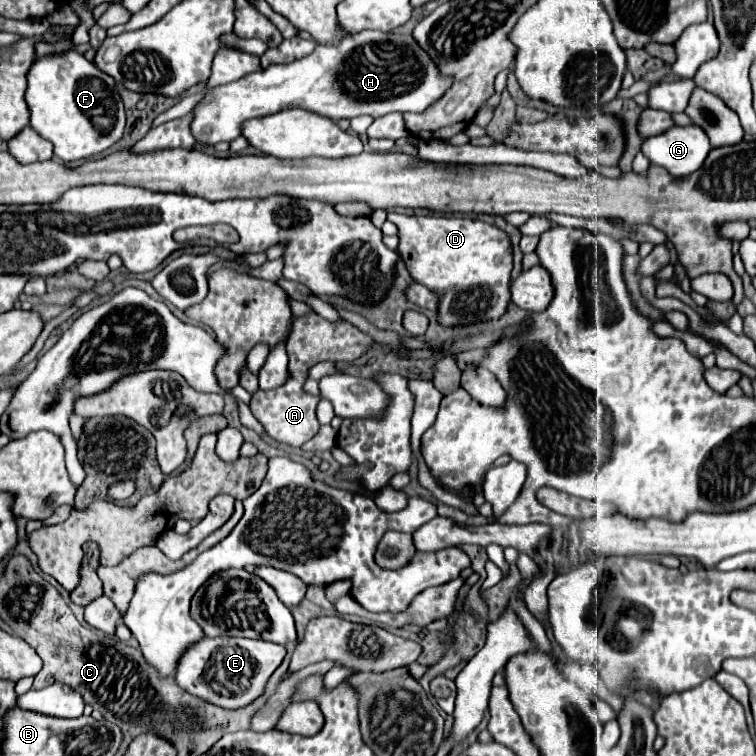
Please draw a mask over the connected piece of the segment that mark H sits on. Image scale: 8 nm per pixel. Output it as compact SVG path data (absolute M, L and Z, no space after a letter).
M360 31L352 37L342 39L338 45L316 45L316 49L302 59L296 59L292 63L284 65L270 65L264 71L248 73L240 77L238 81L224 83L218 87L212 87L204 93L204 97L196 103L192 109L192 121L190 129L198 143L216 145L220 141L234 141L242 135L242 125L248 119L254 117L266 117L274 115L284 109L300 107L308 109L312 113L324 115L328 119L354 119L358 115L370 115L370 117L382 117L392 111L424 111L430 103L434 103L446 89L450 87L450 79L440 77L436 65L426 55L426 51L414 41L412 35L400 35L400 33L382 33L382 31Z

